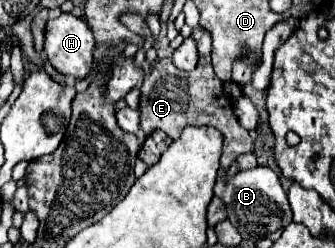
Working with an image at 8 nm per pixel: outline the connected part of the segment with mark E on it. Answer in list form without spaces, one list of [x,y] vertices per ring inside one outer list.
[[[196,27],[192,31],[194,41],[198,43],[198,65],[194,71],[178,71],[170,59],[156,61],[152,71],[144,77],[144,83],[140,87],[140,129],[144,135],[150,135],[152,131],[160,129],[172,139],[178,139],[182,129],[186,125],[212,125],[224,135],[224,151],[222,151],[222,169],[226,171],[240,153],[254,151],[252,139],[248,131],[238,123],[232,103],[226,99],[222,81],[214,75],[212,63],[210,63],[210,33]]]

